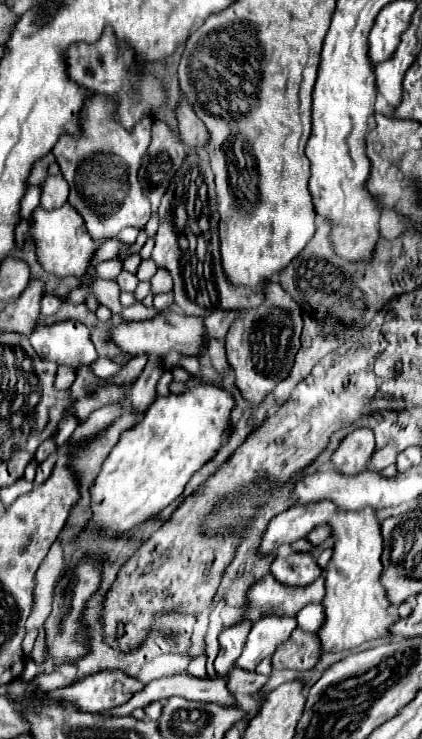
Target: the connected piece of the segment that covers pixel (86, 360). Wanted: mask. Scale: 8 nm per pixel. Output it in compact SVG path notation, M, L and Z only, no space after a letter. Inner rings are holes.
M77 320L55 322L51 326L37 324L29 336L29 342L41 358L71 368L91 364L97 358L87 326Z

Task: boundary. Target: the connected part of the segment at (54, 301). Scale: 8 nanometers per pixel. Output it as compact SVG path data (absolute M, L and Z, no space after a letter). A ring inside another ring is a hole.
M45 294L43 300L41 300L41 314L51 316L51 314L55 314L59 310L59 306L61 306L61 296Z

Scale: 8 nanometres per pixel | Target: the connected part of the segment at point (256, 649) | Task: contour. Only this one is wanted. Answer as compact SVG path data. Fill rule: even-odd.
M267 616L267 618L257 620L257 624L253 624L247 644L245 644L241 656L235 660L233 668L253 672L255 666L263 658L273 656L277 646L283 644L285 640L289 640L289 636L293 634L293 628L297 628L297 620L287 618L287 616L283 616L283 618Z

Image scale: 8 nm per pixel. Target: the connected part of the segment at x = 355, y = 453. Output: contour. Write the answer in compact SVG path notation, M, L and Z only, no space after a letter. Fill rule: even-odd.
M359 428L355 432L351 432L335 450L333 454L333 466L341 472L341 474L359 474L365 470L371 454L375 448L375 440L373 440L373 432L367 428Z

